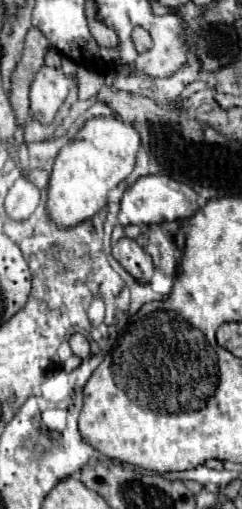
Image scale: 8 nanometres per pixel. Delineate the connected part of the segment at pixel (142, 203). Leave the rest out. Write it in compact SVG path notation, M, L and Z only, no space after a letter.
M146 175L124 191L124 197L120 201L118 223L126 227L126 225L154 225L164 221L180 221L192 217L200 209L200 203L202 203L200 195L190 185L174 181L166 175Z

